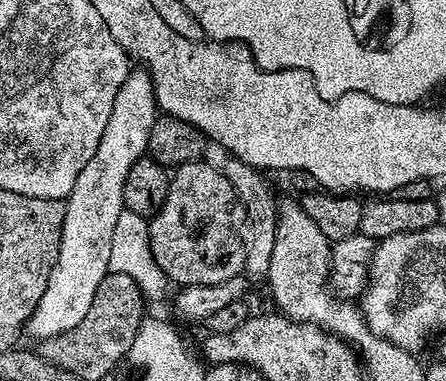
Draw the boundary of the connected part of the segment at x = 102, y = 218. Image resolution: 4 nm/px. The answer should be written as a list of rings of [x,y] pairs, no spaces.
[[[140,66],[134,67],[127,74],[123,86],[119,86],[119,94],[115,94],[115,106],[111,106],[107,130],[103,130],[103,138],[99,138],[99,146],[95,154],[91,154],[91,162],[79,170],[79,178],[75,178],[75,186],[64,201],[59,258],[51,270],[47,290],[43,290],[43,298],[39,300],[39,306],[35,306],[27,325],[27,332],[34,336],[34,341],[40,342],[77,328],[87,310],[91,310],[99,282],[103,282],[110,271],[115,224],[125,210],[123,185],[127,183],[127,173],[148,153],[151,126],[155,126],[158,115],[149,74]]]

